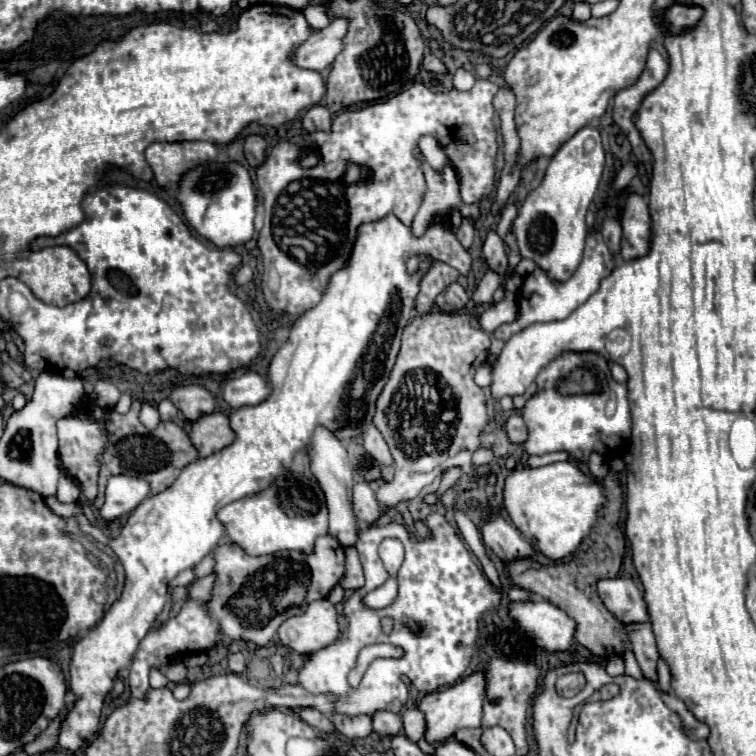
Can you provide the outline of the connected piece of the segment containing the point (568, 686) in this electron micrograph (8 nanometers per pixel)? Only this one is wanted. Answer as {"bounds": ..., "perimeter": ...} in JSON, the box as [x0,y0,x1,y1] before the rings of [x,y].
{"bounds":[556,674,584,696],"perimeter":[[[568,674],[556,682],[556,690],[560,692],[560,696],[576,696],[582,688],[584,688],[582,674]]]}

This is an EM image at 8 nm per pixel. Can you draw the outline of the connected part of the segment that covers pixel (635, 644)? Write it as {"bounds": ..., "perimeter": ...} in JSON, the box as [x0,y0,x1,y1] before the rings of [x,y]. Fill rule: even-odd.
{"bounds":[628,624,658,682],"perimeter":[[[630,624],[628,626],[628,636],[630,636],[630,646],[632,652],[642,668],[642,674],[646,680],[656,682],[658,680],[658,650],[656,650],[656,640],[652,636],[650,624]]]}

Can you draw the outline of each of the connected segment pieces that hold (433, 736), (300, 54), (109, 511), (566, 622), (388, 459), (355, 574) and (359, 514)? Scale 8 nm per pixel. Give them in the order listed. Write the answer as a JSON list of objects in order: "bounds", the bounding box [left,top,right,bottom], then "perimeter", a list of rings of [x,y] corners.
[{"bounds":[418,670,486,744],"perimeter":[[[484,670],[470,674],[460,684],[440,688],[440,690],[434,690],[434,692],[426,694],[420,702],[420,706],[418,706],[426,714],[426,720],[428,720],[426,740],[430,744],[438,744],[440,740],[450,738],[458,728],[476,728],[476,726],[480,726],[484,698],[486,698],[486,674],[484,674]]]},{"bounds":[296,18,350,72],"perimeter":[[[334,18],[328,28],[316,30],[316,36],[310,36],[296,50],[296,64],[300,64],[300,68],[318,72],[330,66],[344,48],[342,40],[348,34],[348,24],[350,24],[348,18]]]},{"bounds":[100,474,150,520],"perimeter":[[[116,474],[108,480],[106,486],[106,502],[100,508],[100,516],[104,520],[116,520],[130,514],[136,504],[140,504],[150,494],[150,486],[142,478]]]},{"bounds":[510,600,576,652],"perimeter":[[[530,600],[528,604],[510,604],[510,616],[532,634],[532,640],[548,652],[576,650],[576,622],[548,600]]]},{"bounds":[362,426,392,466],"perimeter":[[[370,426],[370,428],[364,432],[362,440],[364,440],[366,452],[368,452],[378,464],[382,464],[382,466],[392,466],[392,456],[390,456],[390,450],[388,450],[388,444],[386,444],[386,440],[382,438],[382,434],[380,434],[380,430],[378,430],[376,426]]]},{"bounds":[340,548,364,592],"perimeter":[[[346,548],[346,574],[340,586],[348,592],[364,586],[364,572],[362,572],[362,564],[360,564],[356,548]]]},{"bounds":[354,482,384,526],"perimeter":[[[358,482],[354,486],[354,512],[356,518],[366,526],[376,524],[384,516],[384,510],[376,500],[374,490],[370,488],[368,482]]]}]

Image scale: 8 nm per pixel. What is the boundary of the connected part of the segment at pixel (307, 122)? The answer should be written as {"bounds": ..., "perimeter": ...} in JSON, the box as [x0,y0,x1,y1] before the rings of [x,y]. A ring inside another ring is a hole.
{"bounds":[302,106,332,132],"perimeter":[[[314,106],[306,112],[306,116],[302,118],[302,126],[308,132],[316,132],[316,130],[324,130],[328,132],[332,126],[332,114],[324,108],[324,106]]]}

